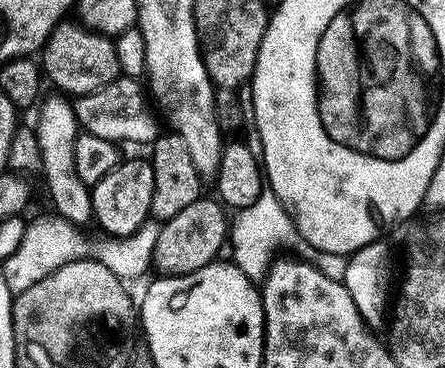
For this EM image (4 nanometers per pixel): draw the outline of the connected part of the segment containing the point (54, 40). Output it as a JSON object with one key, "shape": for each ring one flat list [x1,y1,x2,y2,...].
{"shape":[[75,21,58,23,40,52,39,63,43,68,44,78,48,82,50,79,58,87,54,87,58,92,69,97,93,94,111,85,121,75,121,66,119,57,115,53,113,39,108,35,88,31]]}

